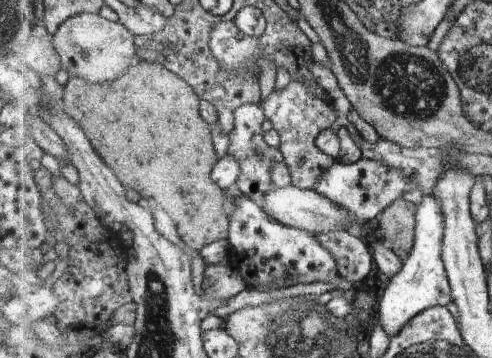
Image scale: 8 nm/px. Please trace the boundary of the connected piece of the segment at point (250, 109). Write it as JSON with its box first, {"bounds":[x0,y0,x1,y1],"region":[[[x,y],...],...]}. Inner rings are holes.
{"bounds":[227,103,286,207],"region":[[[251,103],[239,107],[234,112],[235,124],[233,130],[229,133],[229,147],[227,154],[238,158],[242,173],[236,182],[249,199],[254,200],[260,207],[264,206],[264,198],[274,191],[277,186],[274,185],[272,170],[276,163],[286,162],[284,154],[279,145],[272,147],[264,137],[263,122],[267,118],[264,108],[257,103]]]}

